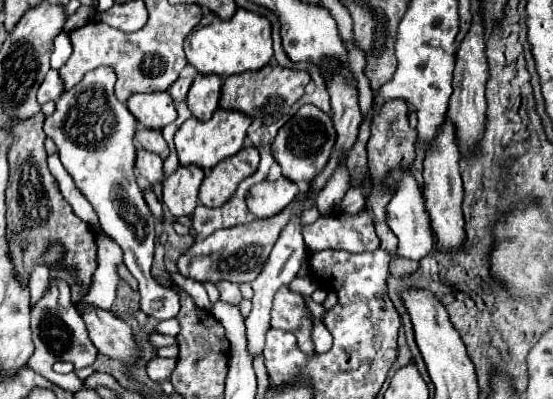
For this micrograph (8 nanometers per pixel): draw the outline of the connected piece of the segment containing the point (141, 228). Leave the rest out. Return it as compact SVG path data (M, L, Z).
M97 67L87 73L83 81L75 85L75 89L61 95L53 115L45 117L43 131L55 141L63 167L95 207L101 229L121 245L125 253L125 265L139 281L141 311L157 321L165 321L177 317L181 307L179 293L175 289L161 287L151 277L157 219L149 211L133 173L137 155L133 143L137 119L131 115L125 103L117 101L113 93L115 81L117 75L111 67Z

